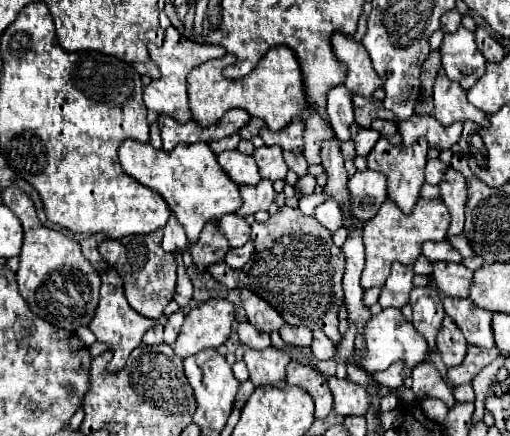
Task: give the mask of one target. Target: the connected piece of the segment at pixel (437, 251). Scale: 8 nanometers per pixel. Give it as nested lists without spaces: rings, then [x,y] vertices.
[[[441,240],[441,242],[425,242],[423,246],[423,256],[427,256],[427,260],[437,262],[437,260],[445,260],[445,262],[461,262],[461,254],[449,244],[449,240]]]

